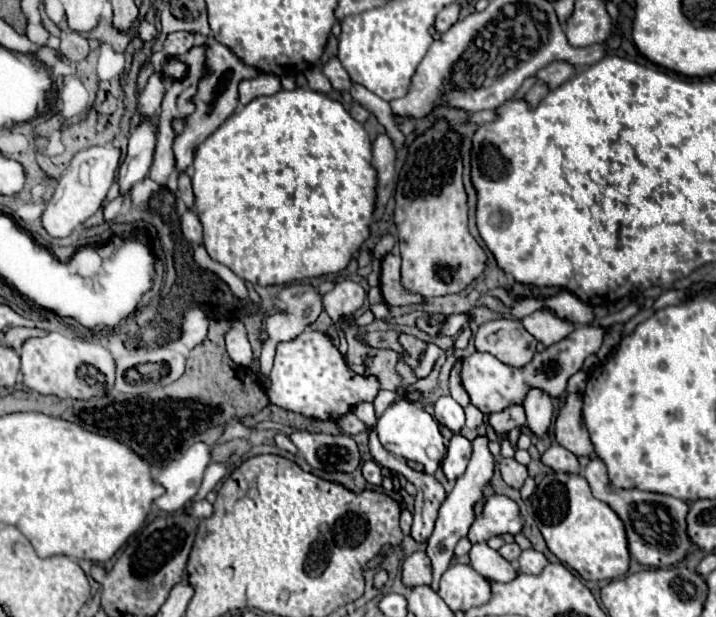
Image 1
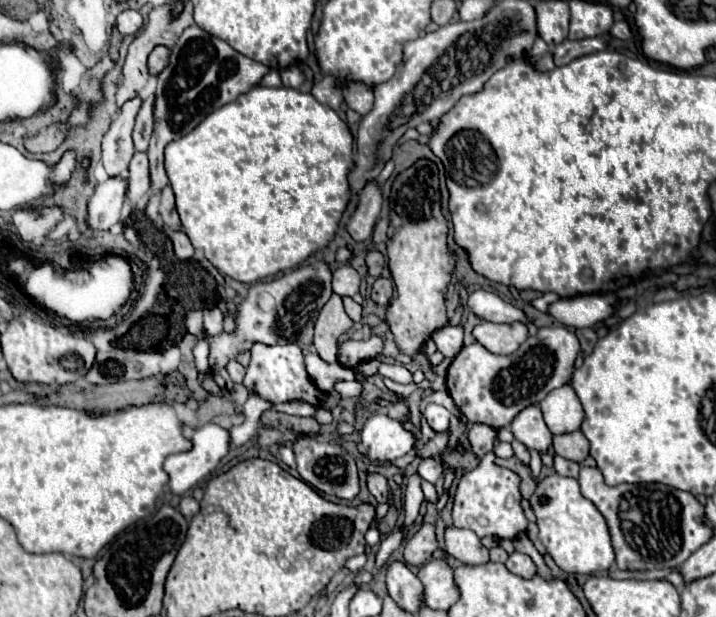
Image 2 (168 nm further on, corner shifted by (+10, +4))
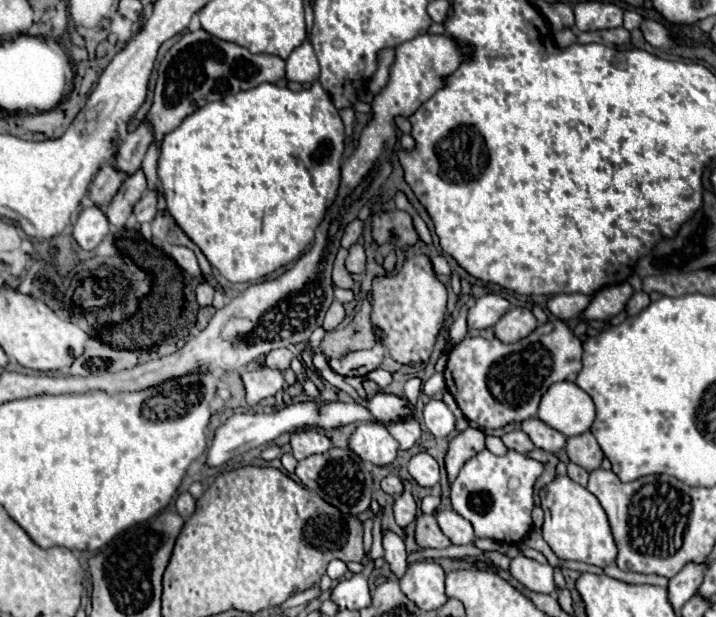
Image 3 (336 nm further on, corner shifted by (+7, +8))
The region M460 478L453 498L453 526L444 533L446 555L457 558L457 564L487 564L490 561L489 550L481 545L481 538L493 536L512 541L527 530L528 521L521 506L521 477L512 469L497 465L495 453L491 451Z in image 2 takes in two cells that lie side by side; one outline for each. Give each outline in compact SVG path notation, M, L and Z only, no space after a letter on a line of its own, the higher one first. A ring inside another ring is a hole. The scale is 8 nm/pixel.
M493 451L487 453L477 466L465 472L460 478L453 498L453 526L469 528L479 539L493 536L512 541L526 532L528 521L521 506L521 477L512 469L497 465Z
M451 526L444 534L446 555L457 558L457 564L477 566L490 561L489 550L481 545L481 539L473 530Z

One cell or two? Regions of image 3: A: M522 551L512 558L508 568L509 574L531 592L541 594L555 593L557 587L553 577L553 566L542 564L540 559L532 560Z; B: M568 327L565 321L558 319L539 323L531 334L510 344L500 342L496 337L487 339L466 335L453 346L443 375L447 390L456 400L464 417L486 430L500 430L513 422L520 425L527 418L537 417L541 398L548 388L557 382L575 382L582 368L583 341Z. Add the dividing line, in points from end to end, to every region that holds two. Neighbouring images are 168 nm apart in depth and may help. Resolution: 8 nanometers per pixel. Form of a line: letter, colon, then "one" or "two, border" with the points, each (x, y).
A: one
B: one

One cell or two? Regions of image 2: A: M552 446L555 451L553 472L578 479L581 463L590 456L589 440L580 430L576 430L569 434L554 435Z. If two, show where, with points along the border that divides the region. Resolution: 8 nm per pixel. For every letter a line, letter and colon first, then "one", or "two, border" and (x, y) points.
A: two, border (555, 455), (561, 455), (579, 465)

